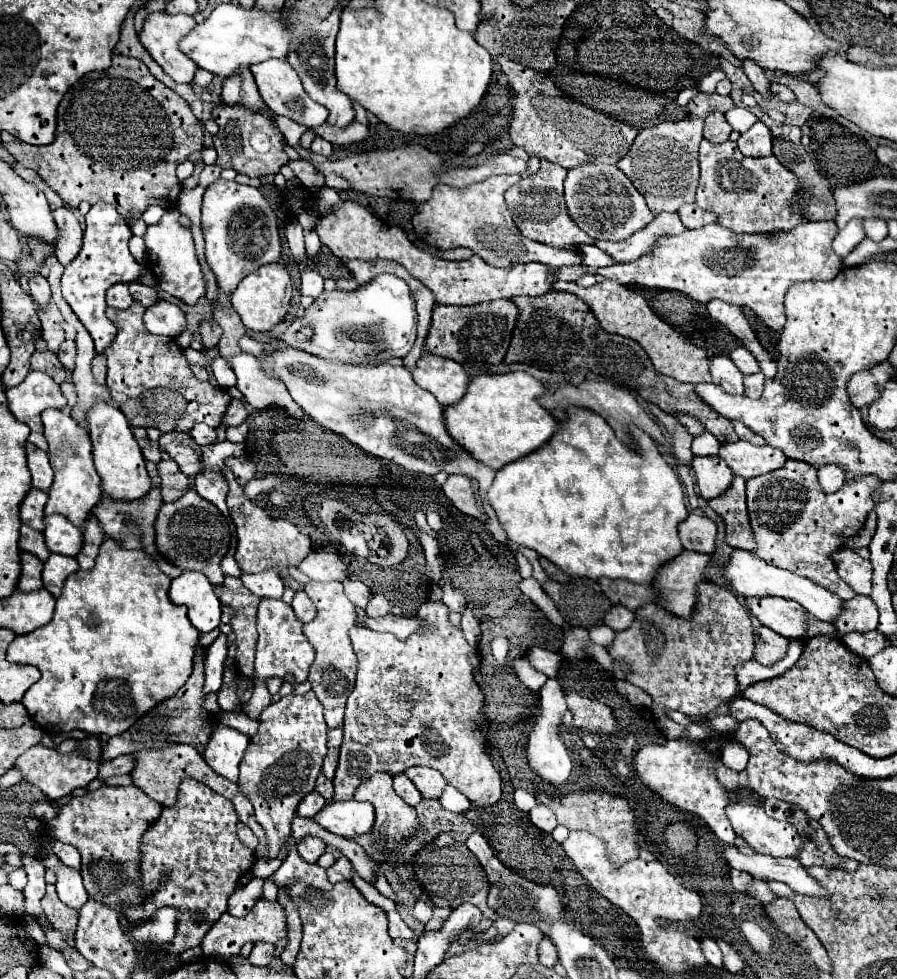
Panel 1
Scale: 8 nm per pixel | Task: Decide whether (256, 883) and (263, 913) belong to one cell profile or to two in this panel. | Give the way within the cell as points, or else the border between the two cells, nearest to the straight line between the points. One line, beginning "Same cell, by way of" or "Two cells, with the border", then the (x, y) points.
Two cells, with the border (227, 911), (229, 915), (241, 918), (250, 912), (259, 899), (262, 900)

